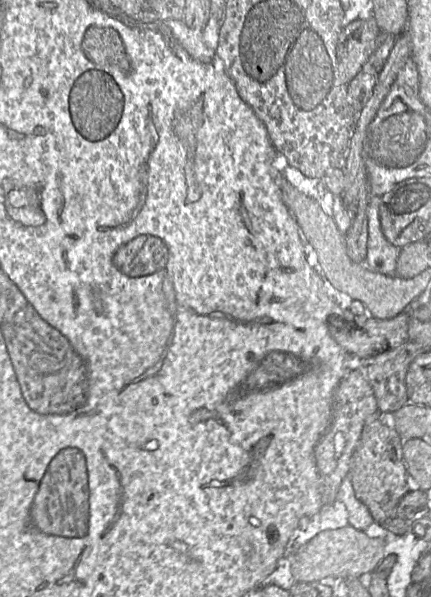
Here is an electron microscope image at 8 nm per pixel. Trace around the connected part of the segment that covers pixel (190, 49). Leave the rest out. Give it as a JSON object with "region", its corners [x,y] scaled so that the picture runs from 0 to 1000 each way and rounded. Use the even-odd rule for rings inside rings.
{"region":[[[383,34],[404,64],[452,101],[466,106],[490,106],[501,85],[478,77],[469,50],[436,45],[425,34]]]}

